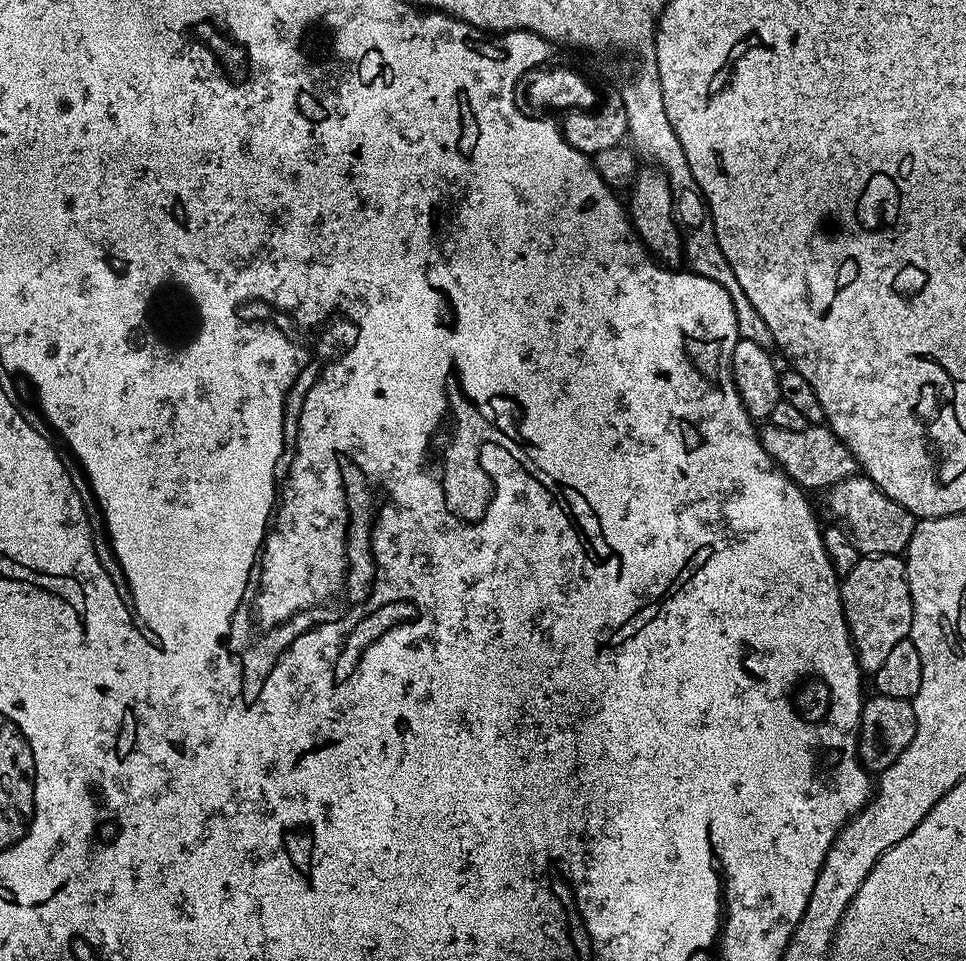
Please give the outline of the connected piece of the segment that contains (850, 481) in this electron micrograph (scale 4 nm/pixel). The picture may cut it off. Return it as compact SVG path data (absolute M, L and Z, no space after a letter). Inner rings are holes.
M857 474L827 489L828 508L845 525L858 550L865 556L894 556L903 553L914 534L918 520L894 502L869 476Z

